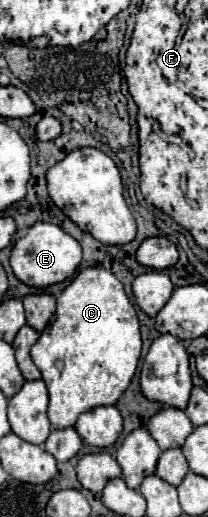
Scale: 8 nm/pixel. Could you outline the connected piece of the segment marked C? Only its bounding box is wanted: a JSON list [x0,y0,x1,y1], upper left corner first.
[31,267,141,429]

